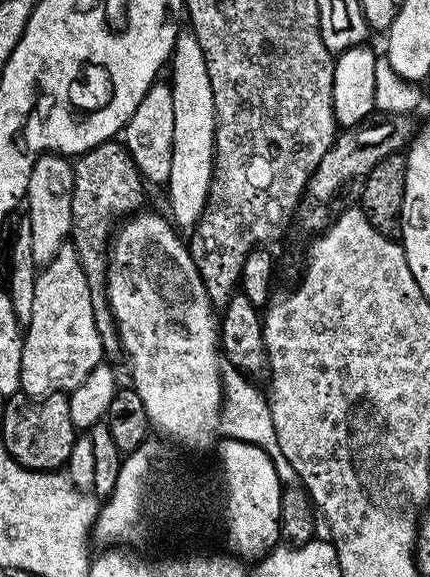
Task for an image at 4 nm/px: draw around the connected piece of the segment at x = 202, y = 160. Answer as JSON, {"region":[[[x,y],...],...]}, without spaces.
{"region":[[[179,29],[174,53],[168,63],[168,81],[172,88],[172,176],[170,189],[170,210],[173,223],[197,227],[210,195],[214,179],[214,133],[216,132],[216,108],[212,96],[212,80],[208,80],[208,68],[204,52],[196,40],[194,31]]]}

